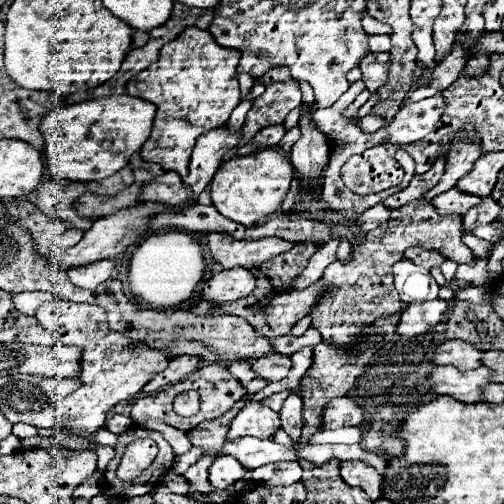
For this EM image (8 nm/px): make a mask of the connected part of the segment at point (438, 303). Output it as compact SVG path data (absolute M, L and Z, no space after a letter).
M435 299L429 303L411 303L403 309L397 331L407 337L425 333L427 329L439 325L449 313L449 301Z

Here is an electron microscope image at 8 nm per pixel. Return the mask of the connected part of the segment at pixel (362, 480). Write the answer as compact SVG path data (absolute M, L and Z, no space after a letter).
M343 461L341 463L341 477L347 485L361 487L371 501L377 501L381 497L381 483L383 477L363 461Z

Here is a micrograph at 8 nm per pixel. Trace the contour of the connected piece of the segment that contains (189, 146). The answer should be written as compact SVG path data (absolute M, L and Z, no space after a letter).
M187 27L179 37L169 41L155 63L133 75L127 93L157 105L151 137L141 147L145 161L159 163L165 171L187 175L189 159L199 135L227 123L231 111L241 101L237 83L237 63L241 53L217 45L209 31Z

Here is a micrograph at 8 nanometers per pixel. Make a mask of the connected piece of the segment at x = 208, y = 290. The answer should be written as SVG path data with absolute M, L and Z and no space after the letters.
M233 267L215 273L203 285L203 299L209 303L233 303L255 291L257 277L249 269Z

